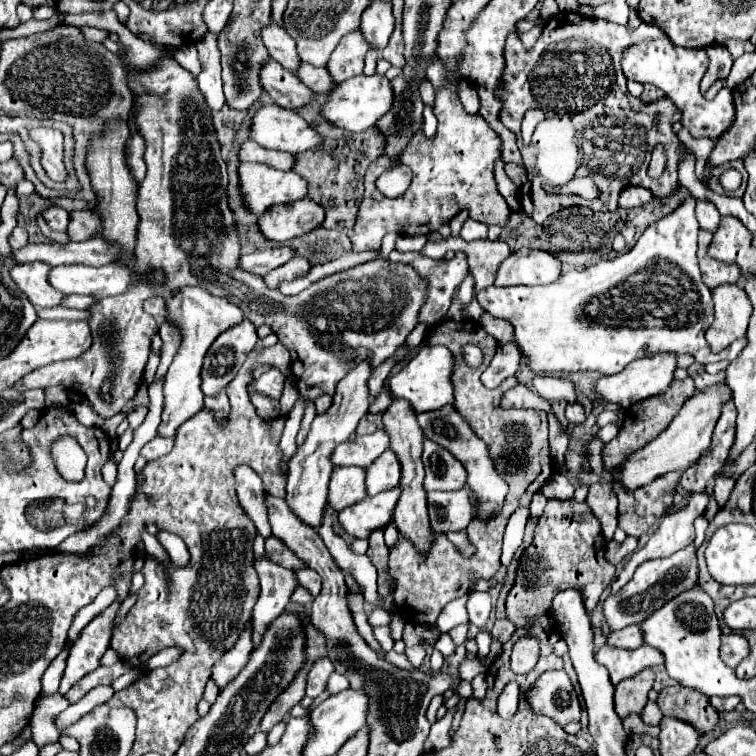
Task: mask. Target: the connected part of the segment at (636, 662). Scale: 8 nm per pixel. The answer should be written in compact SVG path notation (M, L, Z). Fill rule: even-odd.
M602 646L596 652L596 662L606 666L610 672L612 684L618 684L644 668L652 668L664 664L664 656L650 646L640 646L634 650L622 650L614 646Z

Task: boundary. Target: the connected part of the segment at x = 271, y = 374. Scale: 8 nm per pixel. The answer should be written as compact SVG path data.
M270 368L250 384L250 390L264 394L272 400L280 400L282 390L284 390L284 382L286 382L286 376L278 368Z

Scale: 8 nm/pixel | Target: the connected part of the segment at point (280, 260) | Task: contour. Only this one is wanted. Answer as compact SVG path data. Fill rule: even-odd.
M280 246L280 248L254 252L254 254L242 254L238 262L240 262L242 270L258 274L258 276L264 276L266 272L270 272L270 268L282 266L292 256L294 256L294 252L288 246Z

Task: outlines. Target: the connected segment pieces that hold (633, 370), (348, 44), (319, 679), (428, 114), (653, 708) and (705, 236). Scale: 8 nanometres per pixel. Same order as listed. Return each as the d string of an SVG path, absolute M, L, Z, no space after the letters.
M658 354L658 356L646 356L642 360L636 360L634 364L626 366L620 374L614 376L602 376L596 384L594 384L594 392L612 404L618 404L620 408L628 410L632 404L648 398L648 396L656 396L662 394L672 378L674 378L674 370L676 370L676 356L666 356L666 354Z
M352 32L350 36L344 36L336 50L332 52L328 60L328 72L332 76L334 86L340 82L362 74L364 68L364 56L366 56L366 40L362 40L362 32Z
M318 658L318 662L312 664L310 672L308 672L308 684L306 684L306 696L316 698L318 694L324 692L328 676L334 672L334 666L328 658Z
M424 108L424 126L422 126L422 132L426 134L426 138L434 138L437 129L437 118L434 118L434 112L432 108Z
M648 701L642 711L641 717L645 724L658 726L663 718L663 714L656 702Z
M700 230L698 234L698 264L700 264L700 272L702 272L702 282L712 290L720 284L734 284L740 278L738 268L734 268L734 264L722 264L714 258L708 256L708 246L710 246L712 234L706 230Z

